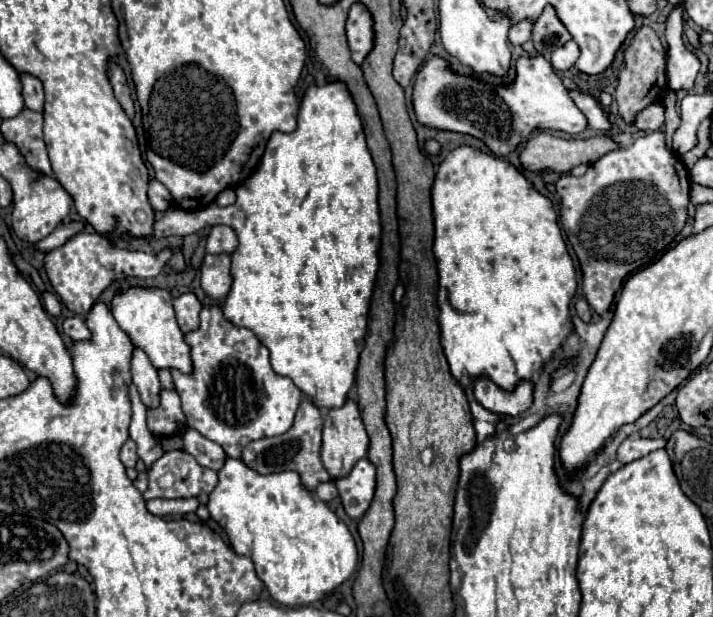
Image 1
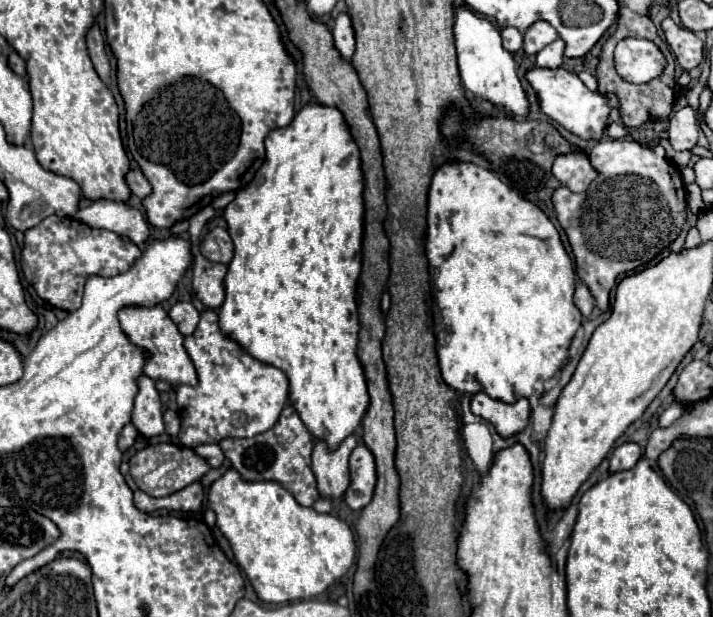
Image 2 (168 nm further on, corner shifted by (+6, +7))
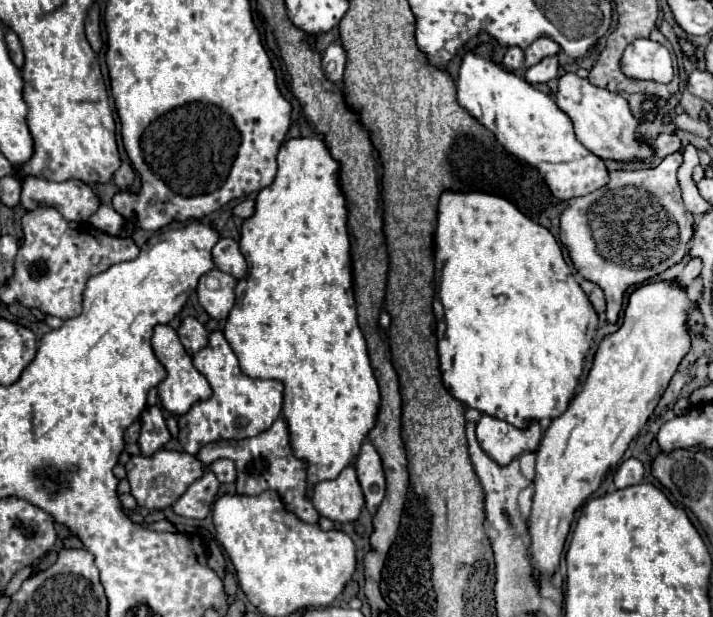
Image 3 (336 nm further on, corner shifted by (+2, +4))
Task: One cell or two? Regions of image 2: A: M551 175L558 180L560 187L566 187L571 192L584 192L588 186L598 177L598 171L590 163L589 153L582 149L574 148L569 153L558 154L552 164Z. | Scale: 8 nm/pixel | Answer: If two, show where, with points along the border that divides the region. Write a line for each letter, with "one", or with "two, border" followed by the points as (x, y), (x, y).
A: one

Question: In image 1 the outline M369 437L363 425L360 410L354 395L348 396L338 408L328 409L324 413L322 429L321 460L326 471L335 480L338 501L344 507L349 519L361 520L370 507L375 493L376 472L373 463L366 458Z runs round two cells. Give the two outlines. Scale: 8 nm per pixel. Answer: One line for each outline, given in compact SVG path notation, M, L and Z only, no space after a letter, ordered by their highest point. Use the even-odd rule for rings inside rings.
M354 395L348 396L344 404L338 408L328 409L324 413L322 429L321 460L331 480L338 480L348 475L360 459L366 458L369 437L363 425L360 410Z
M360 459L345 477L335 480L338 501L349 519L361 520L375 493L376 472L373 463Z

